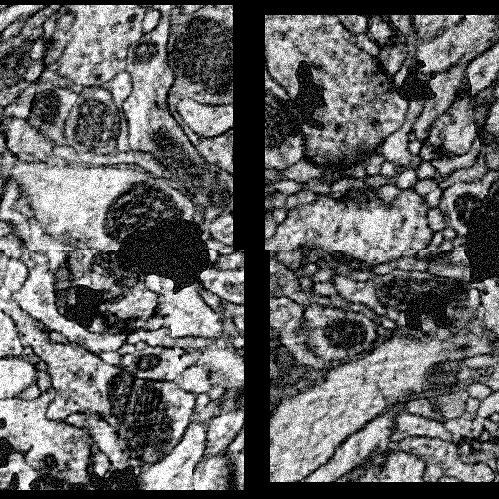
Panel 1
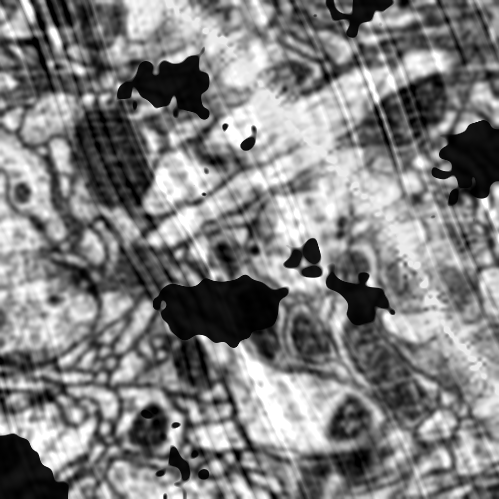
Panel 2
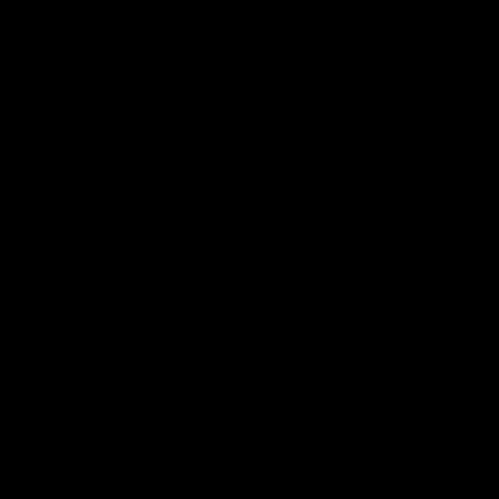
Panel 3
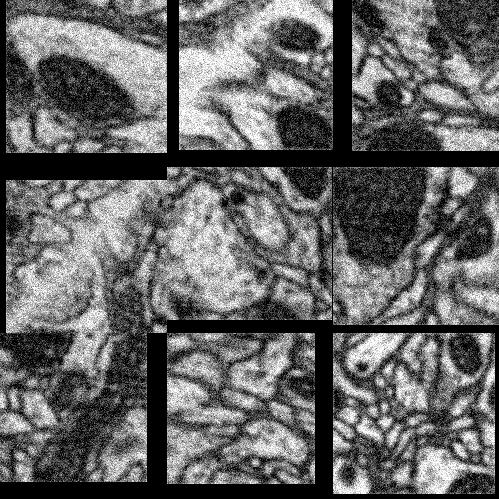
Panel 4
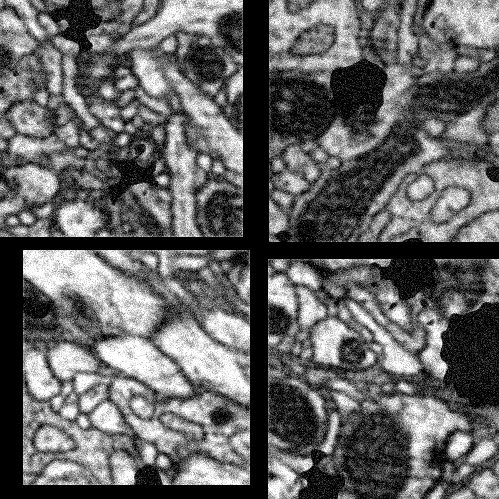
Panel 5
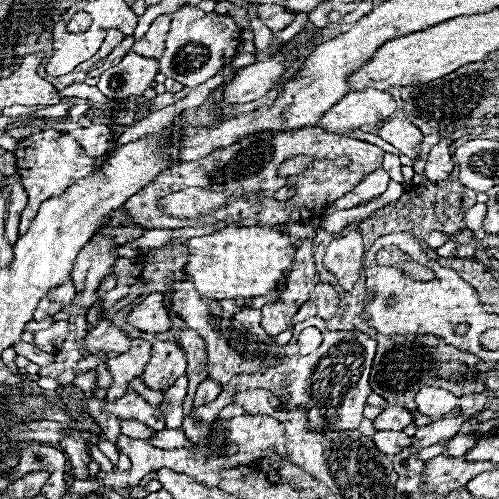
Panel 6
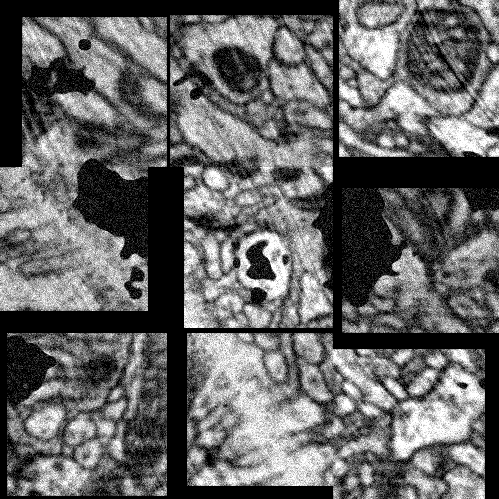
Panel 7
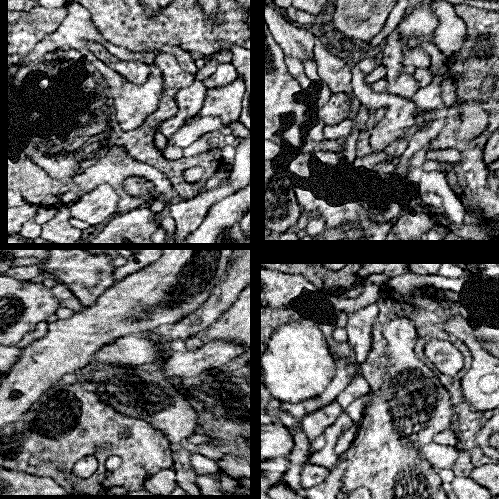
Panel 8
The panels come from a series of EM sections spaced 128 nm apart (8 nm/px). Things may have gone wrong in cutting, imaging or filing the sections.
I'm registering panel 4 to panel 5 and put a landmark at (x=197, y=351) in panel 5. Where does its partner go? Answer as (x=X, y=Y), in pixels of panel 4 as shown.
(x=225, y=91)

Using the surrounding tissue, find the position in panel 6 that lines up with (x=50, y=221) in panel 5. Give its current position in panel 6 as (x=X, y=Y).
(x=127, y=474)

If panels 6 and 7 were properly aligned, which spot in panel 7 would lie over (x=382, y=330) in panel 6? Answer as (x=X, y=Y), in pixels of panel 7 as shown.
(x=98, y=304)

